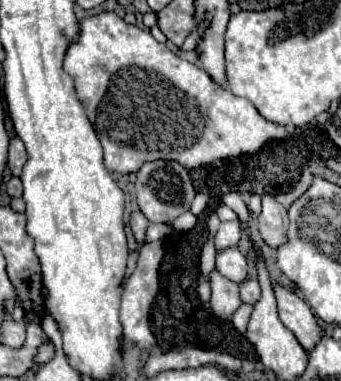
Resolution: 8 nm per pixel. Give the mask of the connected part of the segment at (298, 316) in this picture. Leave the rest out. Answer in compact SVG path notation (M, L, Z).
M276 286L274 294L278 302L278 314L284 326L292 330L292 334L298 338L306 352L312 350L312 346L316 346L316 342L320 342L320 338L324 336L324 330L320 328L310 306L290 288Z

